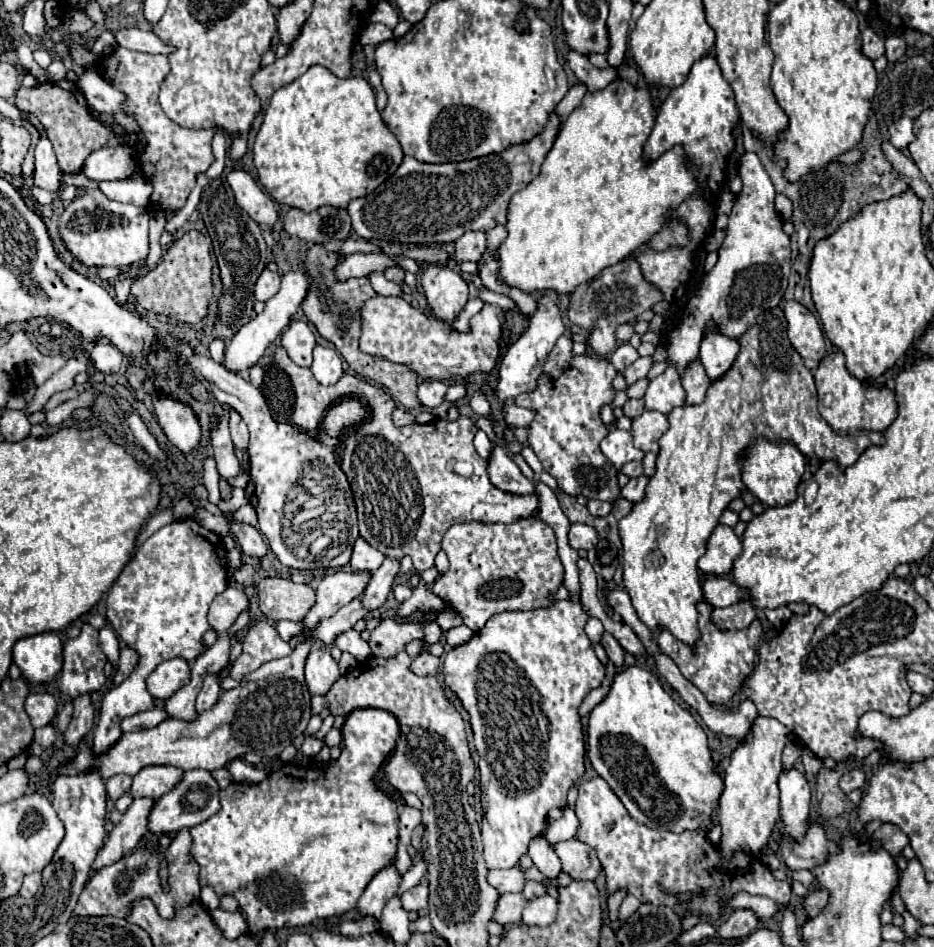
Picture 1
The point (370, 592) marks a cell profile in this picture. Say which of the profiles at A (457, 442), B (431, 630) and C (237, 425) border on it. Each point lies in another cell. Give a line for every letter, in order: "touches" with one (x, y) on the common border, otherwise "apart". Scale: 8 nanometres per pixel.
A: touches (394, 557)
B: apart
C: apart

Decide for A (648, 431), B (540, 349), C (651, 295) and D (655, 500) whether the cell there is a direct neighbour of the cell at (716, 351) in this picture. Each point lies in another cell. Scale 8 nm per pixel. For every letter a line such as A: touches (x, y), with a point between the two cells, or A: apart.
A: apart
B: apart
C: apart
D: touches (731, 362)

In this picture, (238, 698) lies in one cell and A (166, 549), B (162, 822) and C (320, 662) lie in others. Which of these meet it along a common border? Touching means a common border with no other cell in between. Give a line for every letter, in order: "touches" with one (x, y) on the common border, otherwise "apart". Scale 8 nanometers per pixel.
A: touches (108, 746)
B: touches (198, 768)
C: touches (304, 674)

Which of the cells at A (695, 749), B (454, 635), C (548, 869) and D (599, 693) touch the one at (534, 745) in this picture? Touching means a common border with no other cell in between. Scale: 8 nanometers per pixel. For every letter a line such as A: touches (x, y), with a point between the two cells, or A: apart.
A: touches (585, 747)
B: touches (464, 642)
C: touches (531, 841)
D: touches (584, 698)

